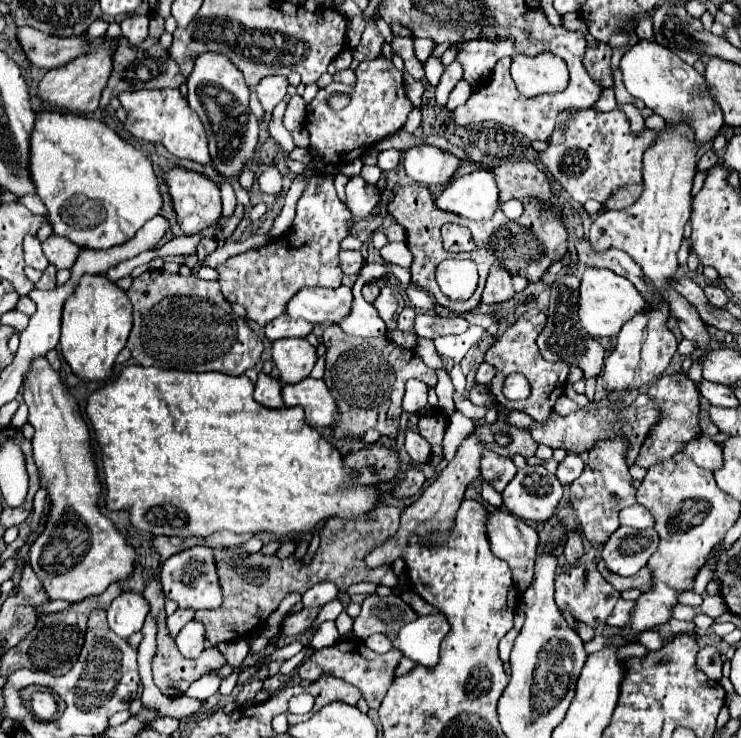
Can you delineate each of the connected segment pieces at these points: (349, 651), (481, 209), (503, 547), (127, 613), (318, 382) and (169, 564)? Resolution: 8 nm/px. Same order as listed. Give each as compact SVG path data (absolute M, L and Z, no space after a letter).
M342 641L334 647L314 651L310 657L306 657L306 661L298 667L297 672L302 680L306 679L310 682L316 681L320 675L336 675L338 679L344 679L346 683L358 687L362 697L366 699L366 703L372 709L378 709L388 687L394 681L394 671L398 667L400 659L402 659L402 655L396 649L390 649L388 653L378 655L378 653L366 649L364 643L360 643L360 641Z
M474 171L452 179L434 197L434 205L466 219L490 219L500 207L492 171Z
M504 511L488 513L486 531L492 553L510 565L514 585L520 591L526 591L528 585L532 583L530 575L534 571L538 547L536 531L528 527L524 521Z
M124 591L116 597L108 609L108 625L114 633L128 639L132 633L140 631L144 617L150 611L150 603L134 591Z
M304 379L294 385L282 387L282 399L286 407L300 405L304 409L304 419L310 427L326 427L338 419L336 401L332 399L326 383L322 379Z
M190 547L172 555L160 571L162 587L166 599L172 599L180 605L180 609L218 609L222 605L222 593L218 585L216 565L210 547Z

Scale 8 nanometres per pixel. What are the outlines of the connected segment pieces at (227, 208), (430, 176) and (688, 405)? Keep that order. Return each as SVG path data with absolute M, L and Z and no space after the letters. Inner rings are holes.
M224 181L220 185L222 189L222 205L224 205L224 217L230 217L234 213L234 207L236 207L236 195L234 195L234 189L228 181Z
M436 147L408 149L402 157L404 171L410 179L426 187L442 187L450 181L460 161L454 155L444 155Z
M684 373L662 375L656 383L650 383L646 393L658 405L660 423L656 423L656 427L652 427L648 439L642 443L642 449L640 449L638 457L636 457L636 465L644 467L644 469L656 465L656 461L660 463L660 461L670 459L674 453L682 451L684 443L688 443L688 441L692 441L692 439L702 435L702 429L698 425L700 393L698 393L696 385L694 385L694 381L690 381Z

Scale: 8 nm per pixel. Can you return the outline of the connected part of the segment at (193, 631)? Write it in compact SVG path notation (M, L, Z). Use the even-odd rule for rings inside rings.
M196 619L176 635L176 645L184 657L198 657L204 651L204 641L204 625Z

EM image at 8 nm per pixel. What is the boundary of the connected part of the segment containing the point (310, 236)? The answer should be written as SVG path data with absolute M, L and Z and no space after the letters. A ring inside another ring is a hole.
M316 173L308 177L308 185L296 203L296 219L288 235L240 255L230 257L216 267L222 295L230 303L240 303L252 321L266 325L286 313L286 303L304 285L340 287L342 271L338 265L340 241L352 227L352 213L338 199L332 177Z

